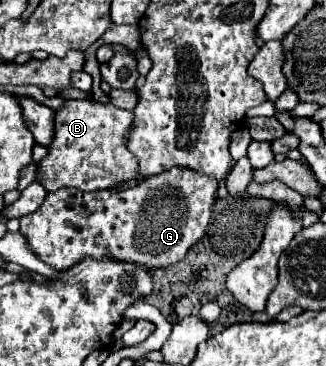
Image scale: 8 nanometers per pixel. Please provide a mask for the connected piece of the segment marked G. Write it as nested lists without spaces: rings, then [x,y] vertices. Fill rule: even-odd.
[[[173,167],[157,177],[147,177],[145,181],[139,181],[135,187],[131,189],[123,189],[123,191],[101,191],[101,193],[81,193],[79,189],[59,189],[57,193],[49,193],[43,201],[43,205],[33,213],[33,215],[25,215],[19,219],[21,227],[19,227],[19,233],[27,239],[27,245],[29,249],[43,261],[47,263],[49,267],[53,267],[55,271],[67,271],[71,269],[73,265],[77,265],[79,261],[83,261],[85,257],[93,257],[93,259],[103,259],[103,257],[109,257],[109,259],[115,259],[115,261],[123,261],[123,263],[131,263],[131,265],[137,265],[137,267],[145,267],[145,269],[165,269],[169,265],[175,265],[177,261],[181,261],[185,257],[185,253],[189,251],[189,247],[193,247],[205,233],[207,225],[209,225],[209,219],[211,219],[211,207],[217,199],[217,179],[213,177],[207,177],[207,175],[201,175],[197,173],[195,169],[185,169],[185,167]]]

